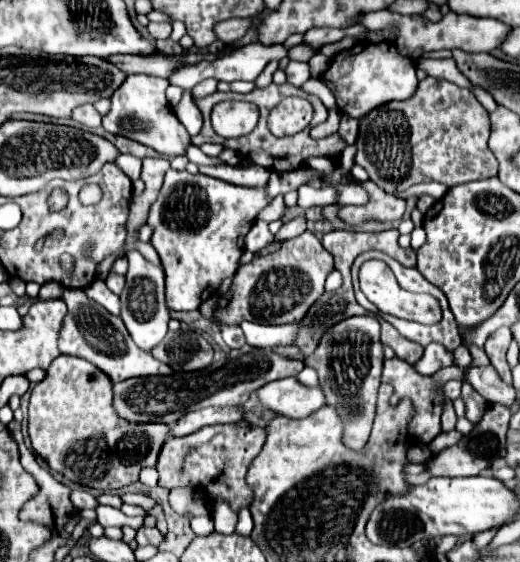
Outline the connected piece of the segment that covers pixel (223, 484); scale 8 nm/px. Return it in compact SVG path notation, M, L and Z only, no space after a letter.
M210 425L202 427L196 433L186 437L170 437L162 445L162 453L158 455L156 469L160 473L158 485L164 489L172 489L178 485L198 483L206 477L206 485L194 485L204 489L210 497L224 497L238 511L242 505L250 505L252 491L246 485L246 473L250 461L260 453L266 439L266 431L254 425Z

